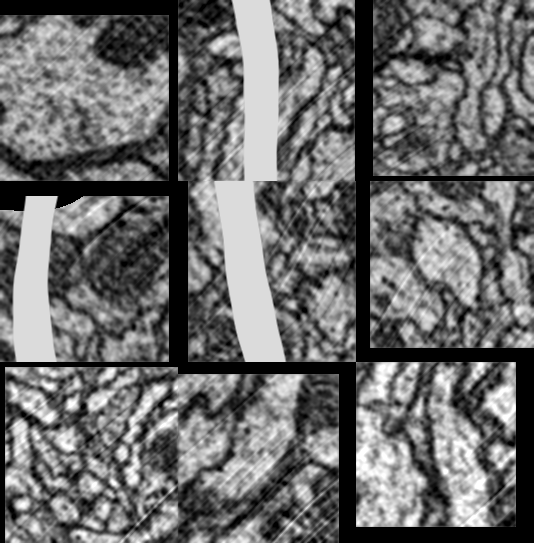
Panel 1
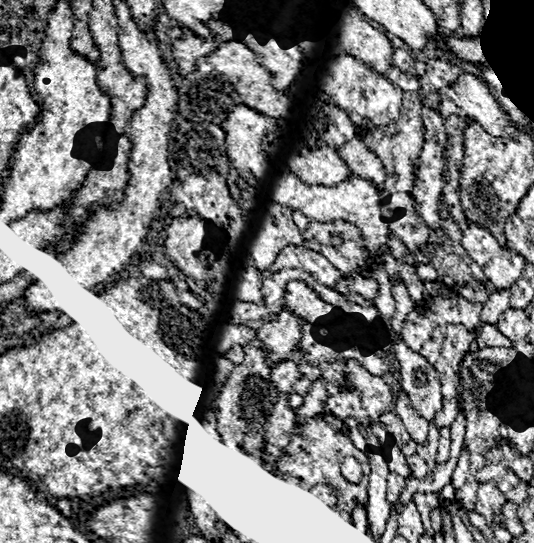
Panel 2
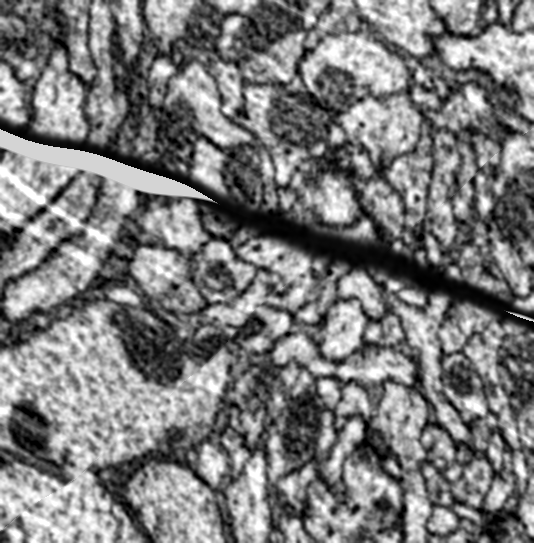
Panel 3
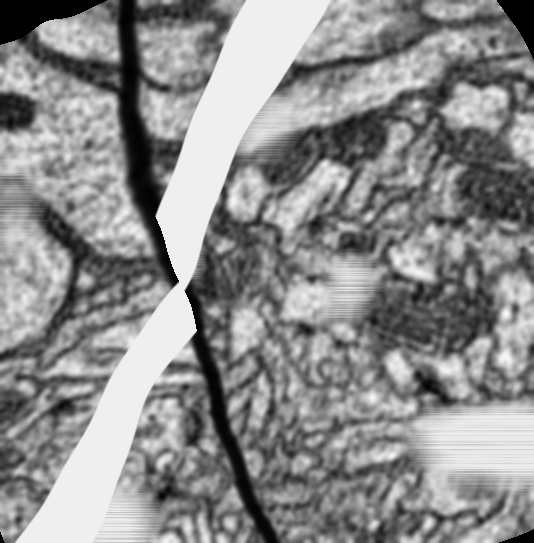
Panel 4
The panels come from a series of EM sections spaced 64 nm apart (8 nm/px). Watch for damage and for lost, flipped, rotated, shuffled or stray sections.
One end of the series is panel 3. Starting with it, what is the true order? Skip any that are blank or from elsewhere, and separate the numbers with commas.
3, 2, 1, 4

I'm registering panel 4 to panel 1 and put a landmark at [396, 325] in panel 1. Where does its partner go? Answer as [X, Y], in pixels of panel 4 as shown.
[485, 323]

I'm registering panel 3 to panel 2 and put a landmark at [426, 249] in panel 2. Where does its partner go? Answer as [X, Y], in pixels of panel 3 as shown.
[458, 266]

